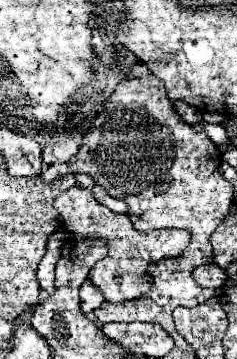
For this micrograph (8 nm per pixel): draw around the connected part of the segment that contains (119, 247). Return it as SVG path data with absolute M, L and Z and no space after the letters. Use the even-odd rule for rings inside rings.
M72 186L70 190L58 194L54 198L54 208L62 216L62 222L72 234L80 236L100 236L108 244L108 256L96 262L90 270L90 280L98 286L108 302L126 302L130 298L138 298L152 286L152 278L146 274L150 262L180 256L190 242L190 234L184 230L152 230L152 232L136 232L130 218L126 214L110 212L106 206L98 204L88 188Z

